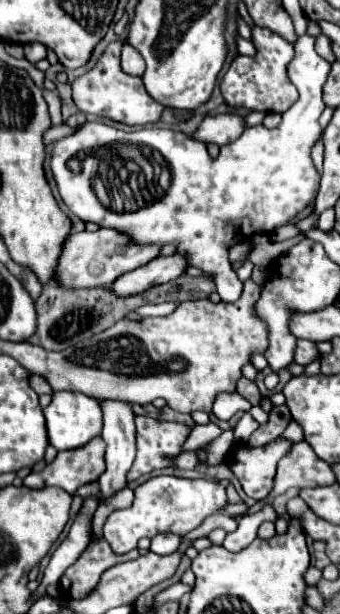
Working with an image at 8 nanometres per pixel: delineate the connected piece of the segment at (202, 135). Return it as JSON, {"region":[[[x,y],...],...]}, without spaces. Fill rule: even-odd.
{"region":[[[212,115],[204,117],[200,127],[192,133],[192,139],[198,139],[204,145],[218,145],[222,147],[224,143],[230,143],[238,139],[244,131],[244,121],[240,115]]]}

